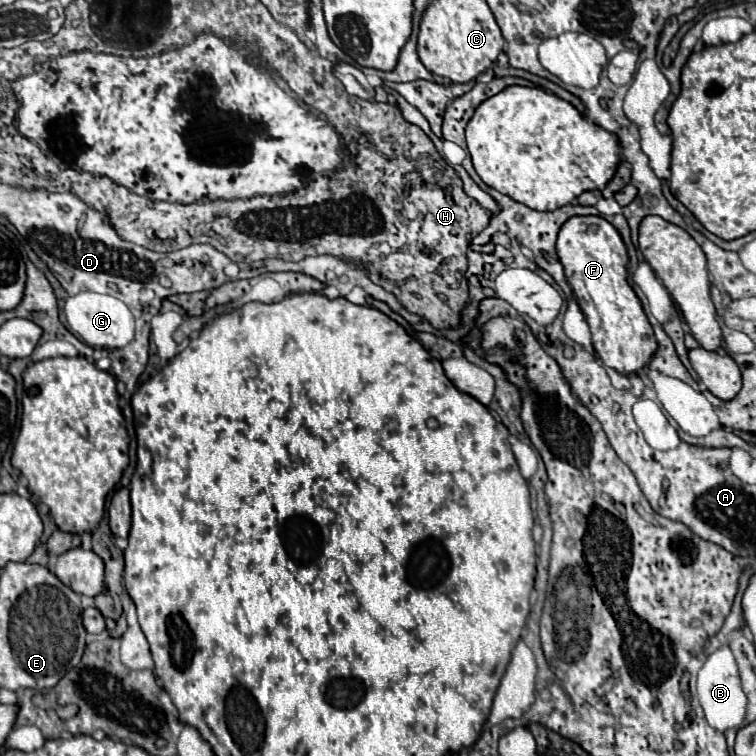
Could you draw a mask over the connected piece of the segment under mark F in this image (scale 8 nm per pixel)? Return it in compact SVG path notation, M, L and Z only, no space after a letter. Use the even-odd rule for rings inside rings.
M573 216L557 238L557 256L565 268L565 278L587 318L593 334L593 348L605 366L621 374L639 374L657 350L653 328L641 308L641 302L627 282L627 248L603 216Z

